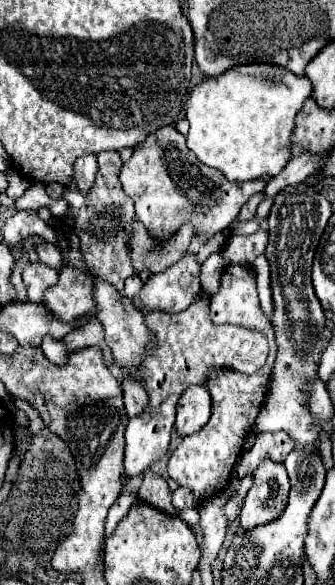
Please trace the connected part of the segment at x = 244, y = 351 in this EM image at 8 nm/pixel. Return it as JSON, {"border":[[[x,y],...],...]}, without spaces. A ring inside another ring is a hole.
{"border":[[[195,297],[195,301],[179,315],[169,313],[145,313],[147,327],[157,337],[157,345],[145,359],[145,389],[149,393],[149,405],[143,415],[129,419],[125,431],[125,475],[137,477],[151,463],[167,453],[171,431],[175,425],[175,405],[181,393],[191,385],[203,385],[207,373],[219,367],[235,369],[247,375],[257,373],[267,359],[267,337],[257,329],[245,329],[237,325],[215,325],[209,319],[209,305]]]}

